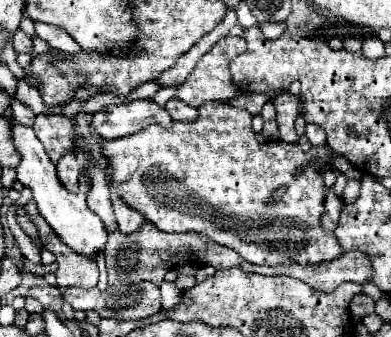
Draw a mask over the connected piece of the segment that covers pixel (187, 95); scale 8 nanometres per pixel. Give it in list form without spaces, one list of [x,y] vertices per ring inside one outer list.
[[[221,37],[211,51],[207,51],[201,61],[197,63],[197,67],[193,69],[193,73],[185,79],[183,85],[179,85],[177,97],[181,101],[185,101],[191,107],[199,107],[205,101],[217,99],[217,101],[231,101],[235,95],[239,95],[237,87],[233,85],[231,77],[229,77],[229,61],[233,61],[233,57],[237,57],[239,53],[243,53],[247,49],[247,43],[243,37]]]

